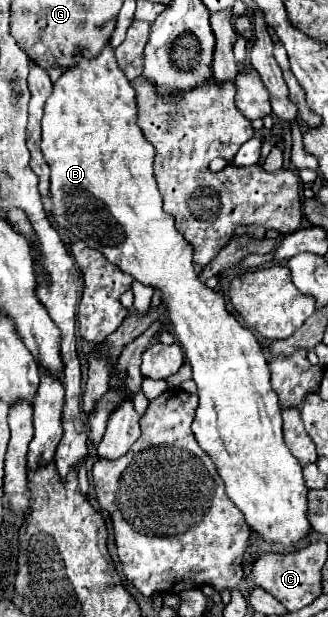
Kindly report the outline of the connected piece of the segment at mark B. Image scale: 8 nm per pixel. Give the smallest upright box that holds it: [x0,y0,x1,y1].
[41,44,311,550]

